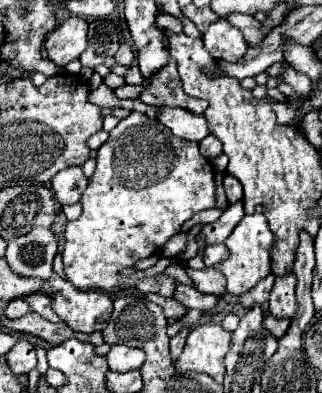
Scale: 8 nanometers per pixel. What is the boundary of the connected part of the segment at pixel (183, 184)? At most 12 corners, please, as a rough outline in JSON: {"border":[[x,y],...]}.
{"border":[[130,112],[98,148],[64,274],[118,294],[216,206],[198,144]]}

